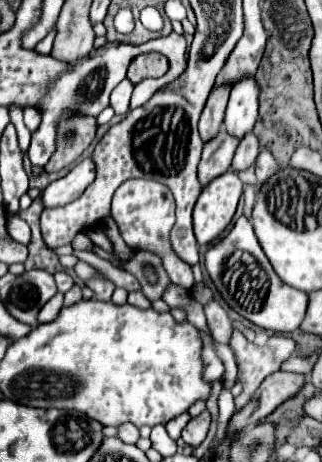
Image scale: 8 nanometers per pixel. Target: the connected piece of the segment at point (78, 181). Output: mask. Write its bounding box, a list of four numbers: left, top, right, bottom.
[43,157,95,207]

